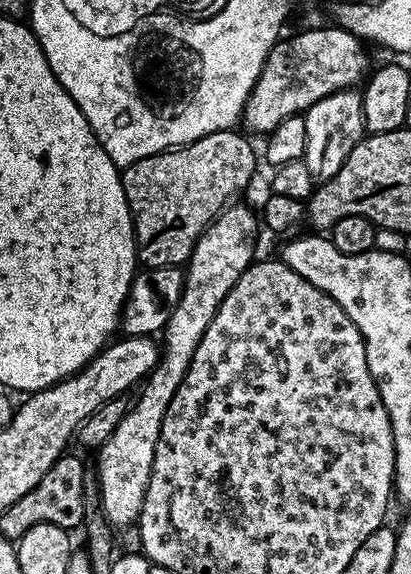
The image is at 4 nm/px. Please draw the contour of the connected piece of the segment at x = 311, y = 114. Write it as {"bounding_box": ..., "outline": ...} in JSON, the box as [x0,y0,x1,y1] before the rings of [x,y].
{"bounding_box":[303,88,365,182],"outline":[[[353,88],[337,91],[314,102],[304,114],[306,141],[303,159],[314,181],[326,182],[340,171],[348,154],[365,136],[362,94]]]}

